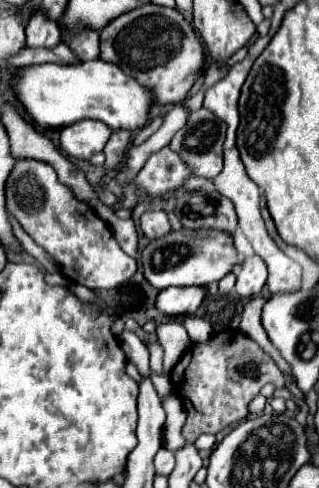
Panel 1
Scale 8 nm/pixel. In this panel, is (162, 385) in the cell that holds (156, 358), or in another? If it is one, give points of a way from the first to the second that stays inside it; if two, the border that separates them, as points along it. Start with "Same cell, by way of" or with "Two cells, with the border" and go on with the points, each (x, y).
Two cells, with the border (152, 373), (170, 377)

